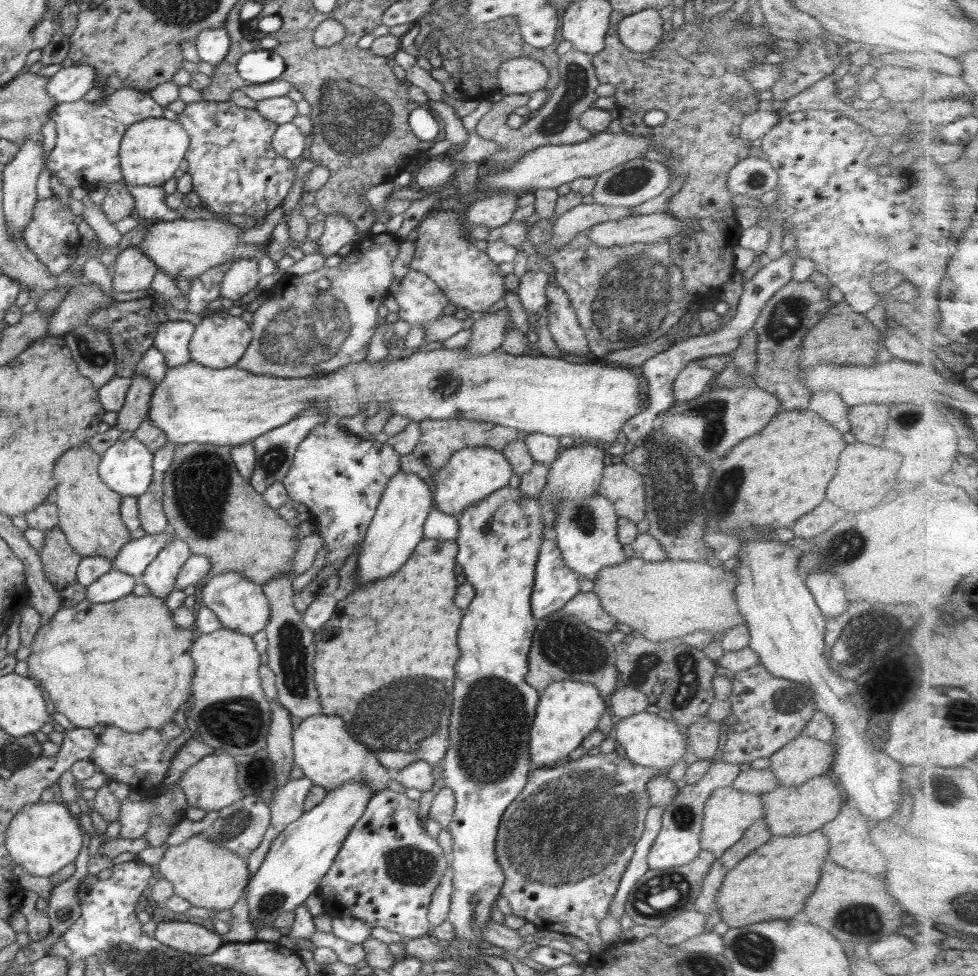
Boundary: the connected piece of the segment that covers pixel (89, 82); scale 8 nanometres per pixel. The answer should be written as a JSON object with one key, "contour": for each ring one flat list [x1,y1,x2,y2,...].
{"contour":[[66,64,63,69,48,78,46,90,58,103,76,102,94,88,96,72,88,66]]}

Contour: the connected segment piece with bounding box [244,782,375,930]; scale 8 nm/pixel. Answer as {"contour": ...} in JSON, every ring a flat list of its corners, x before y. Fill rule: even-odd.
{"contour":[[345,782,327,791,319,805,304,811,272,841,258,870,250,875,244,891,247,894,249,917,260,930,270,926,277,916,293,911,318,891,322,877,328,872,347,834,360,820,370,797,375,792,364,783]]}

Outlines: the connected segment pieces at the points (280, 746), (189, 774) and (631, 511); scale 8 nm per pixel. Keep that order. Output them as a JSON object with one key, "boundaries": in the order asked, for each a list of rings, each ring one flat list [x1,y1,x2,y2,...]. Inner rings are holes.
{"boundaries":[[[278,701,271,704,271,723,267,734,265,750,274,763,273,769,276,774,276,786,284,786,290,778,290,770,295,765,293,754,292,722,291,714]],[[223,753,220,756,204,756,196,764,189,766,179,780,190,807,202,808,206,812,219,811,244,798,237,781,237,763,234,757]],[[615,460,605,466,598,494,612,502,619,518,626,518,636,524,646,518,644,476,623,462]]]}

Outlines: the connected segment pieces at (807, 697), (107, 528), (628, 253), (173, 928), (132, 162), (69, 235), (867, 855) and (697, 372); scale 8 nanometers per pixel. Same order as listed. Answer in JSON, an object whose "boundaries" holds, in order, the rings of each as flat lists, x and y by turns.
{"boundaries":[[[762,663,735,672,730,675,730,679,733,693,727,700,729,700,729,713,732,713,734,723,729,727,730,732,724,742,724,751,722,751,722,759,720,759,722,762,740,766,752,763,759,758,772,757,772,754,802,734,811,716,815,713,813,694,804,685,774,676]],[[88,444,68,450,64,458,58,458,54,466,54,477,58,479,55,504,60,518,57,529,65,534,68,545,77,554,82,557,100,556,112,562,120,554,122,546,132,539,120,517,122,496,110,490,98,475,100,461,101,456]],[[586,229,549,256,549,262,556,268,555,282,568,295,570,306,584,330,591,355,601,357,623,348,648,344,665,336,674,324,679,324,688,312,691,298,684,290,683,272,672,262,670,251,666,241,603,247,590,238,589,229]],[[177,920,157,923,153,938,174,950,198,956,214,954,224,944,218,933,197,923]],[[165,117,132,123,121,141,119,159,124,182,134,186,161,187,174,176,188,151,189,137,182,125]],[[48,198,36,201,32,220,23,230,22,237,27,247,42,264,46,265,48,272,52,272,52,275,62,274,75,261,77,257,75,251,81,246,78,233,78,224,81,220,71,211,70,206,61,204,58,199]],[[842,803,842,810,836,818,833,818,830,822,824,824,821,828,822,832,828,836,828,842,830,842,830,858,832,862,848,868,848,870,856,870,856,872,868,872,868,874,880,874,886,870,886,860,884,856,872,846,872,840,868,836,868,826,866,826,866,820,862,818,862,814,848,806,848,804]],[[699,359,688,362,674,379,671,389,676,403,688,402,708,391,716,371,702,366]]]}

